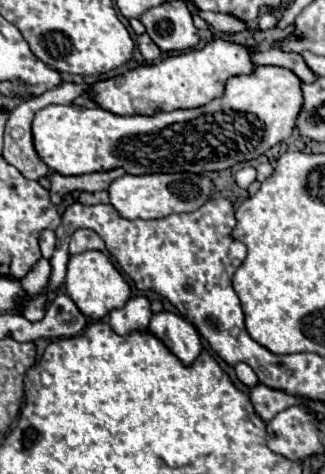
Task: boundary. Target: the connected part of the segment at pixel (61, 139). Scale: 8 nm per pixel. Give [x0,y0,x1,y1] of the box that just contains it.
[32,67,302,175]

